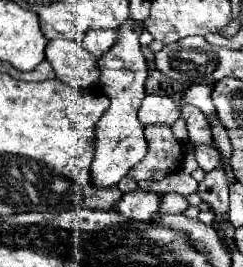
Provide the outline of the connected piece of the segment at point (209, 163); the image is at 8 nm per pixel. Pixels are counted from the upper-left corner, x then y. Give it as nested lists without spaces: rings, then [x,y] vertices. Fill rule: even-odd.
[[[197,146],[195,148],[195,158],[199,162],[199,168],[203,168],[205,172],[215,170],[221,162],[221,154],[211,146]]]

